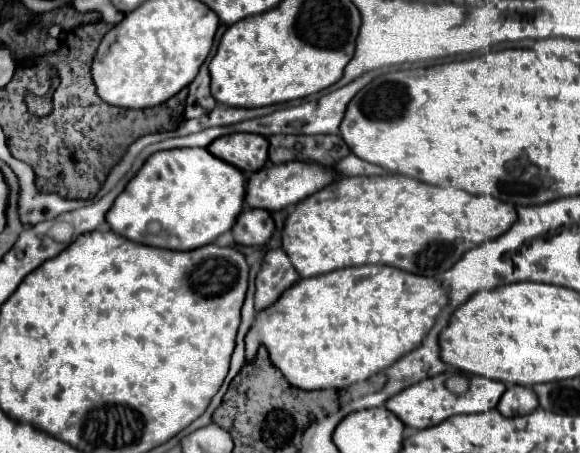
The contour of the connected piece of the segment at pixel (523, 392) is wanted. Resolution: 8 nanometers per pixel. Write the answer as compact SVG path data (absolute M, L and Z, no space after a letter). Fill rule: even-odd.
M511 386L499 400L497 410L511 418L511 416L523 416L529 414L531 410L537 408L537 400L535 400L535 392L529 386Z

